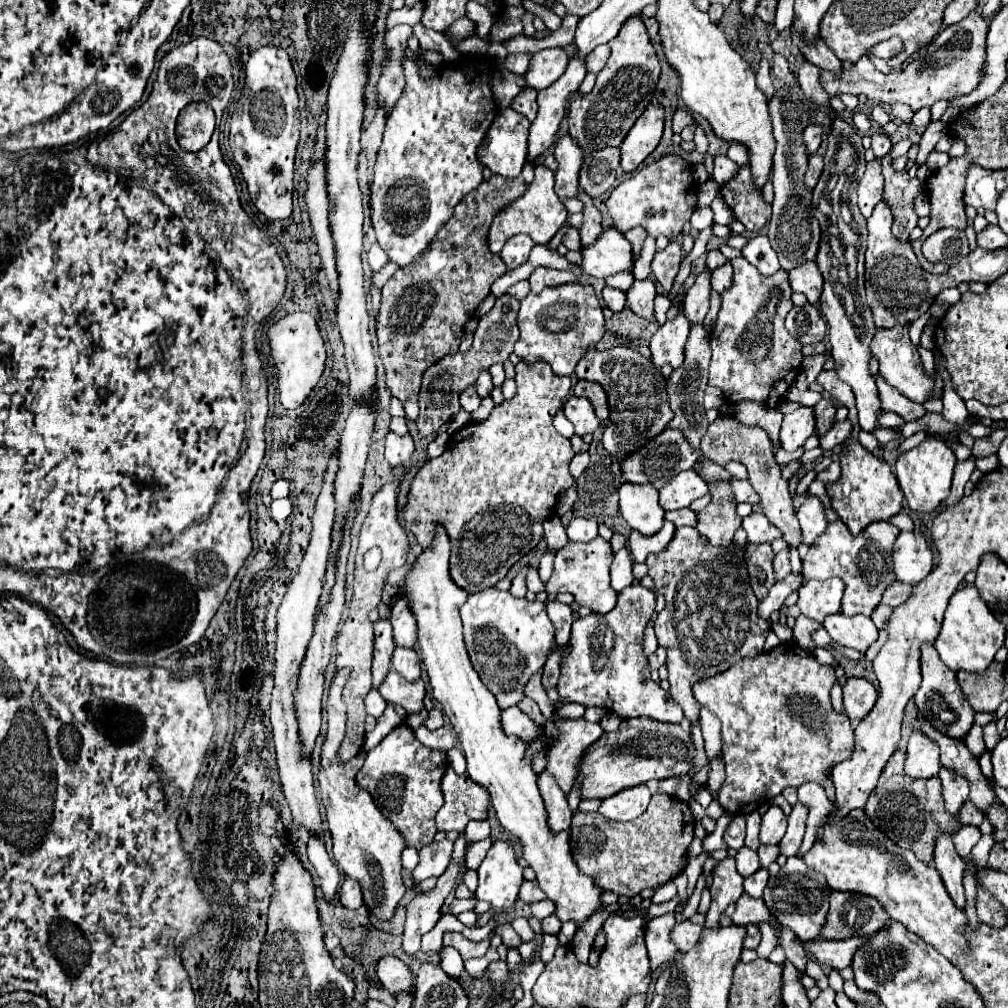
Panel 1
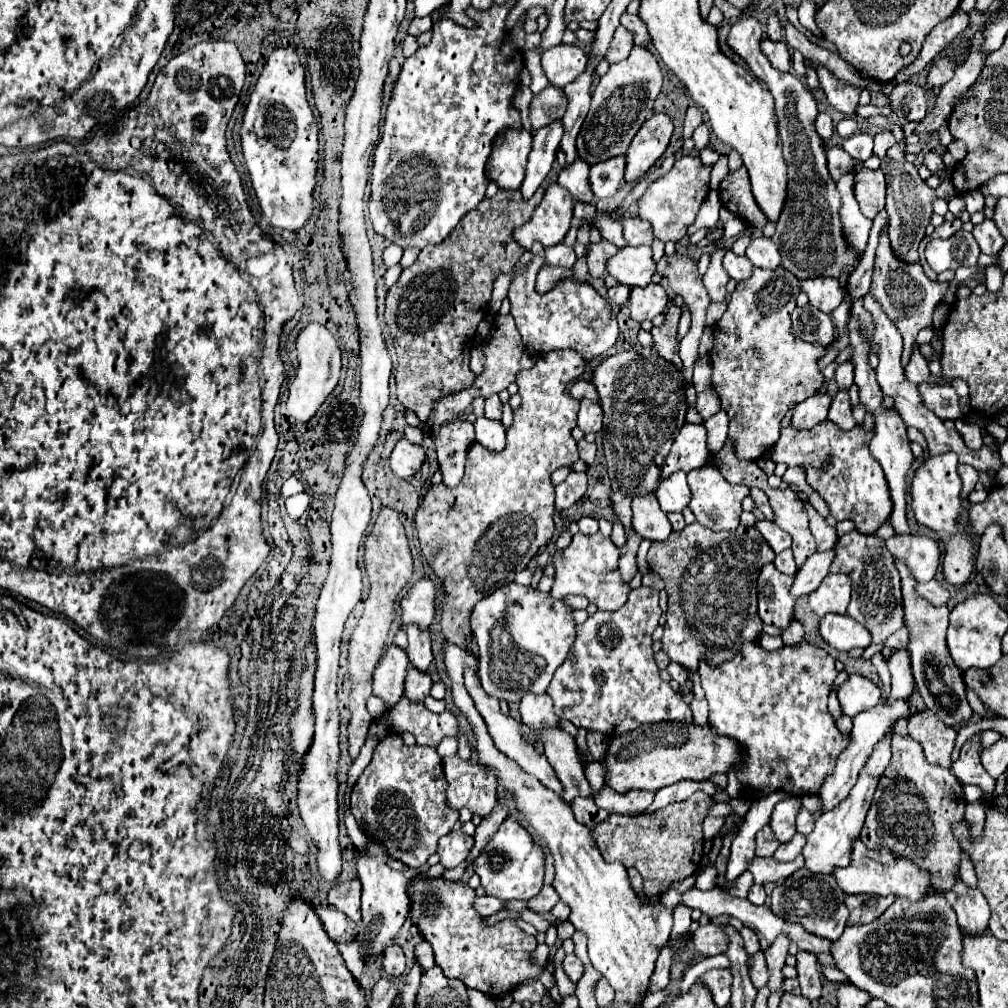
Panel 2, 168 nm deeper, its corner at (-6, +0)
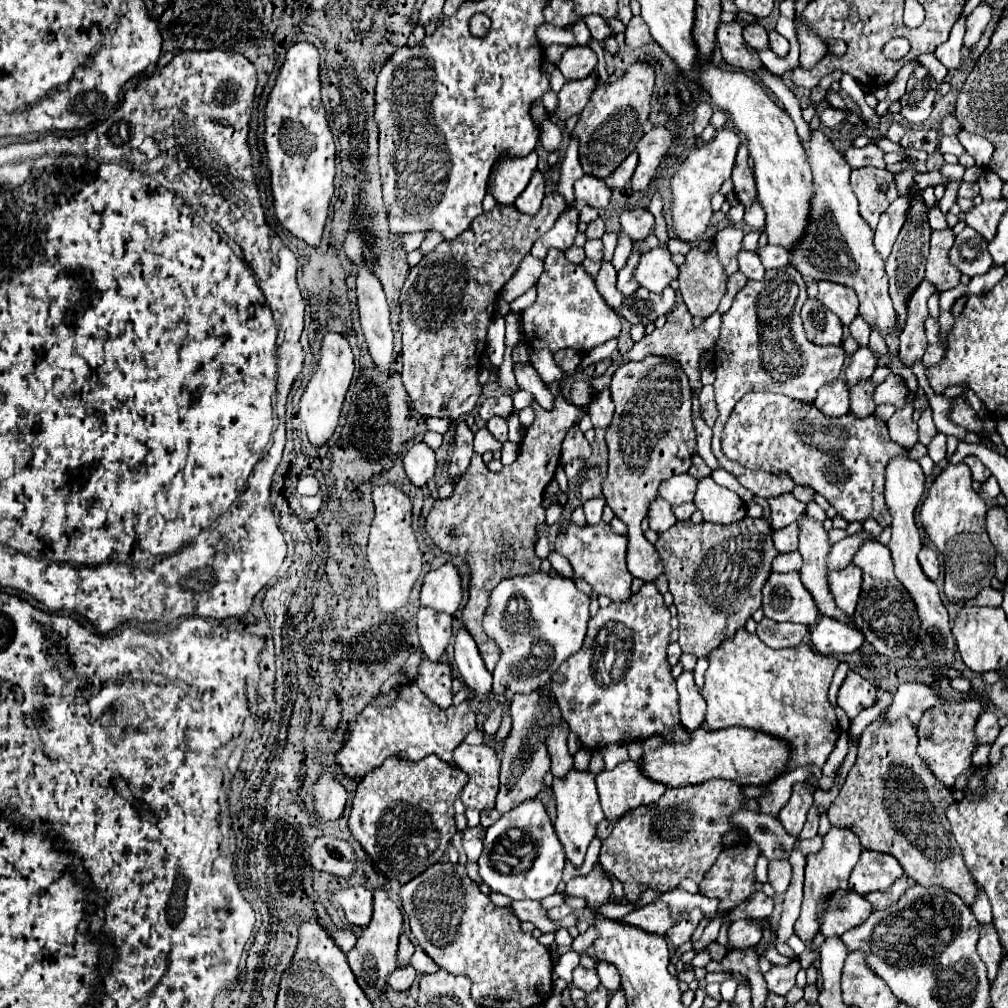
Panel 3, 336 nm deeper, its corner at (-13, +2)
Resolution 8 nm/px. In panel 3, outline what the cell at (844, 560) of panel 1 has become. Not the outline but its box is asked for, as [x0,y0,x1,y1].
[851,540,919,658]

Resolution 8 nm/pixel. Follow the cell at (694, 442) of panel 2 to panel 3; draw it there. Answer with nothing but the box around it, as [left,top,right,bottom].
[689,454,711,480]

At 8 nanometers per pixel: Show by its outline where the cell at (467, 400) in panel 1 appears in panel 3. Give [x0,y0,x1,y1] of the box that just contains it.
[479,396,513,420]

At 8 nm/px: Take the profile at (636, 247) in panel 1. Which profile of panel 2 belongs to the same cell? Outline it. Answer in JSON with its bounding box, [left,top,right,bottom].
[622,216,654,246]

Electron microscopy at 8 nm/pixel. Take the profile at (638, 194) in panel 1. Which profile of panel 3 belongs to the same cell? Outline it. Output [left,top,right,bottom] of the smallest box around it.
[669,128,741,242]

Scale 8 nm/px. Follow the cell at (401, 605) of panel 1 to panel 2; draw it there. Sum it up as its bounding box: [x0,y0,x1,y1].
[402,580,436,630]

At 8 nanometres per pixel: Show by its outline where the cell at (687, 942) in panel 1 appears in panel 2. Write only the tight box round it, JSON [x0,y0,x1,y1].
[692,924,730,956]

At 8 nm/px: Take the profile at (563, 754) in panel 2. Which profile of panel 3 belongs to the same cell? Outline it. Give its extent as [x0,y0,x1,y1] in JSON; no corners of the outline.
[551,768,603,868]

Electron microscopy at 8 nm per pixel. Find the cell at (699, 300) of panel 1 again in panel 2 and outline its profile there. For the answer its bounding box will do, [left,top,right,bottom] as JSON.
[704,248,730,302]

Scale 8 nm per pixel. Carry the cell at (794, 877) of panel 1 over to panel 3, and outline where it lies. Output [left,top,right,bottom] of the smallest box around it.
[819,890,871,936]

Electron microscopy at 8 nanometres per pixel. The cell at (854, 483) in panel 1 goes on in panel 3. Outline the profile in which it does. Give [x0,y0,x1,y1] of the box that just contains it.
[723,394,901,528]

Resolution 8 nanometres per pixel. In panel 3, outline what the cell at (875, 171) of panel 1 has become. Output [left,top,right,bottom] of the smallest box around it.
[851,168,899,228]

